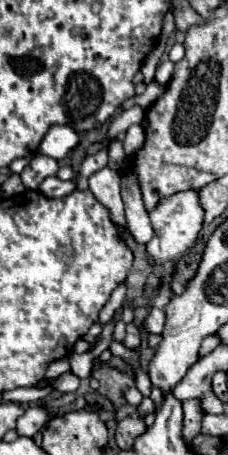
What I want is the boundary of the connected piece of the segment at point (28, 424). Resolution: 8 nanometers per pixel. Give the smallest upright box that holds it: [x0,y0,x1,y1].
[17,406,47,438]

